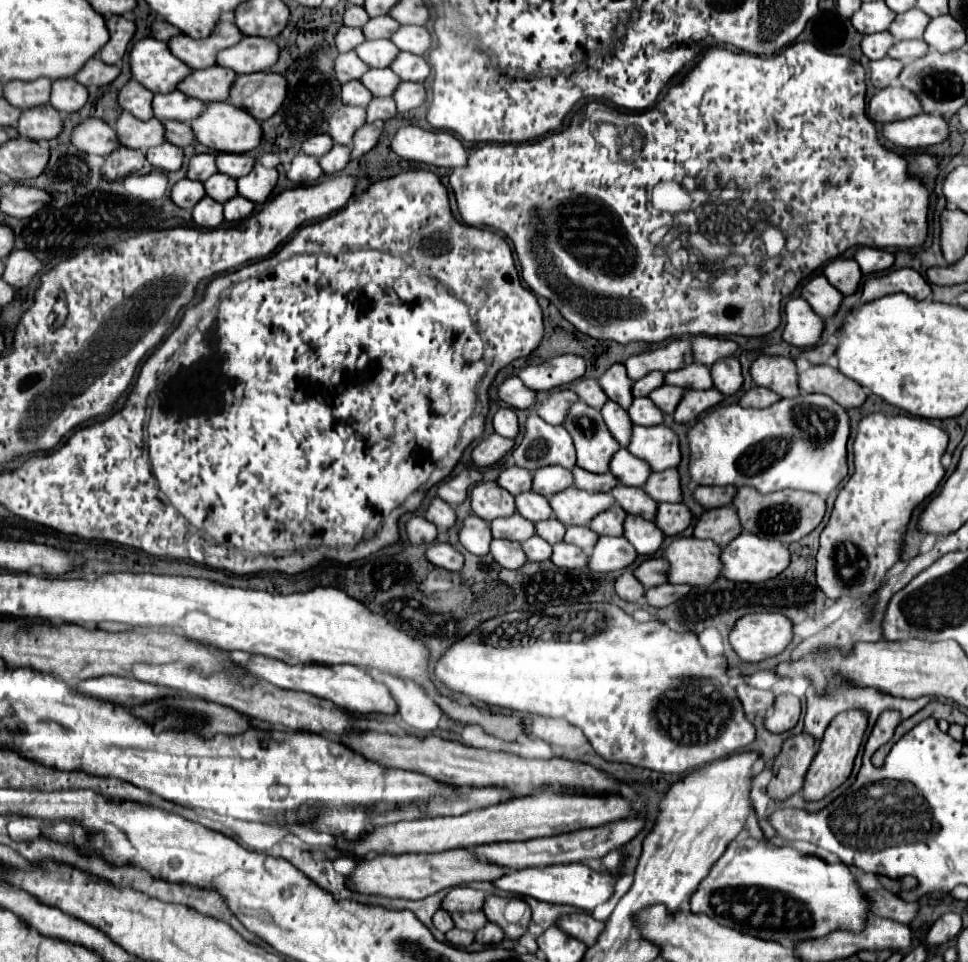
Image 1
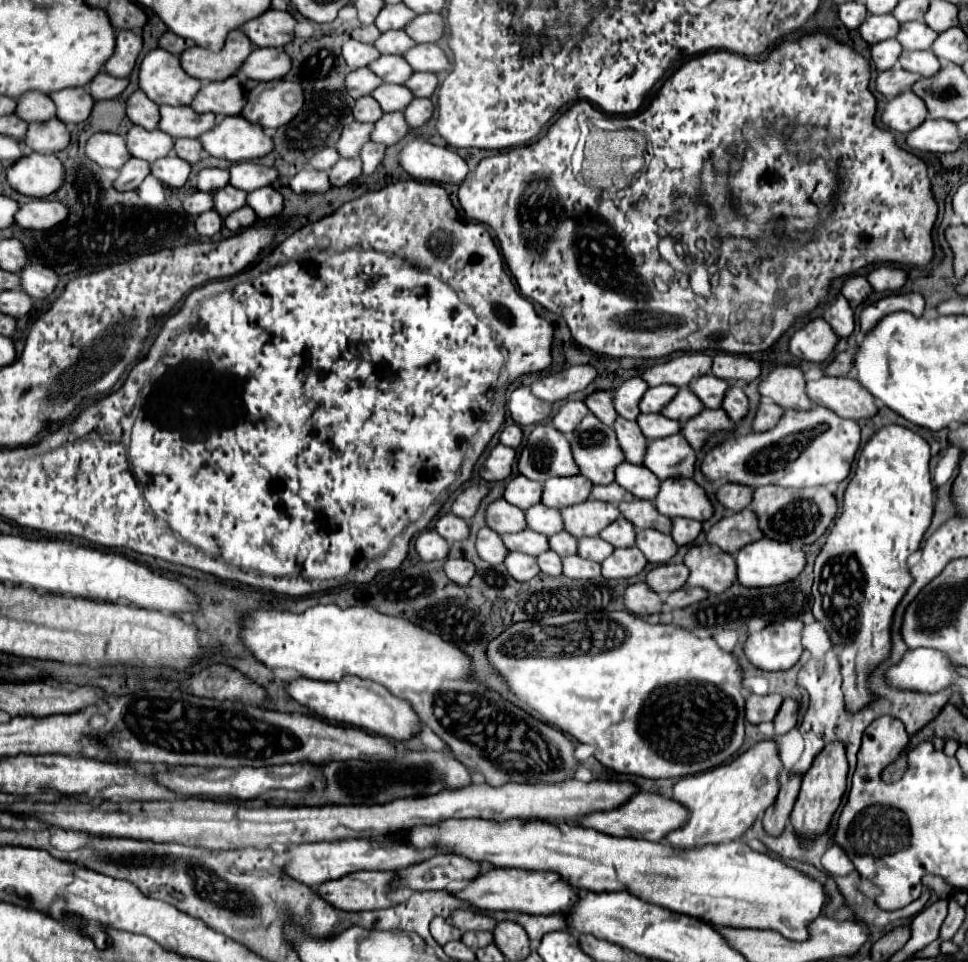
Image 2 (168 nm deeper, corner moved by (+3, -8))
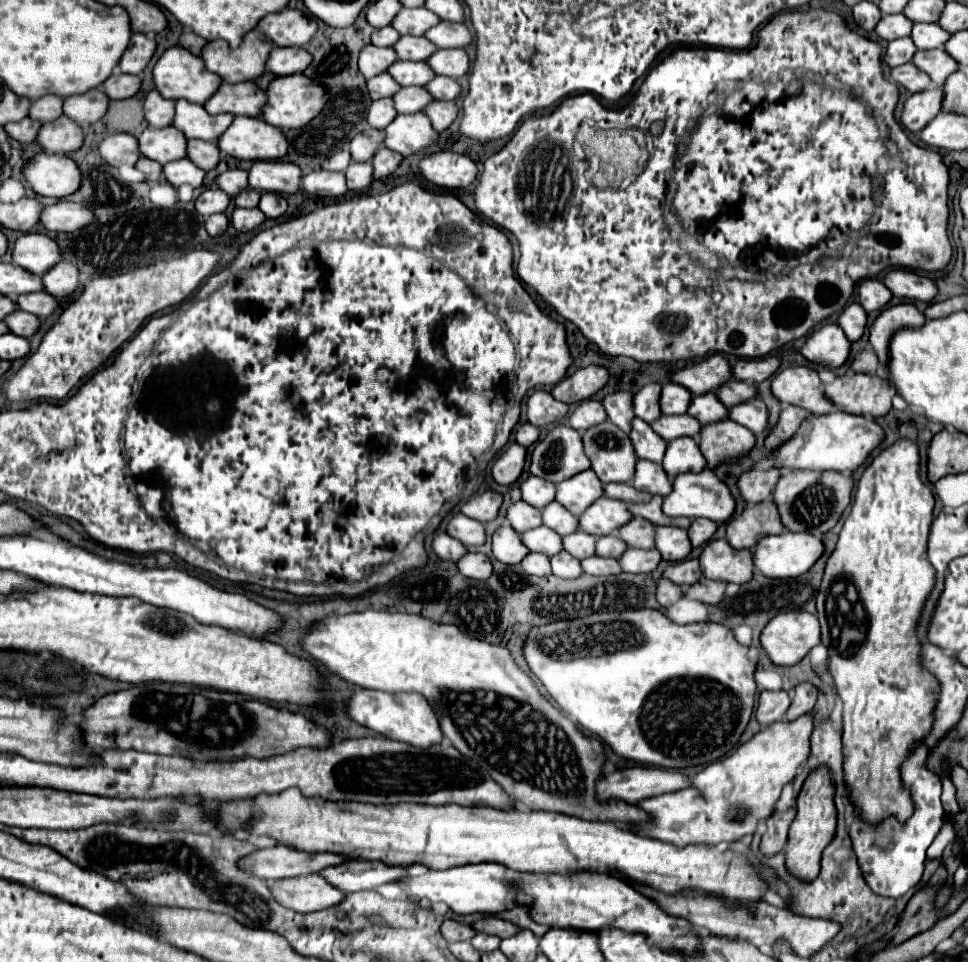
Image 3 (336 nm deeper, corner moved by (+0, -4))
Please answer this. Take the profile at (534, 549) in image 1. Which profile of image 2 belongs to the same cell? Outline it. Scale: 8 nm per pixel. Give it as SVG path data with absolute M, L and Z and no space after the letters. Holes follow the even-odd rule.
M548 550L548 552L540 554L536 560L538 560L538 566L544 574L548 574L548 576L560 576L562 574L562 558L556 552Z

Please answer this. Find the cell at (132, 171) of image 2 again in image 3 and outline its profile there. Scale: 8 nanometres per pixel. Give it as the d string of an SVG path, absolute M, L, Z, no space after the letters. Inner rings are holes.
M141 156L135 166L137 166L137 170L141 170L149 180L155 180L155 178L161 174L161 164L155 162L155 160L149 160L149 158L145 158L145 156Z

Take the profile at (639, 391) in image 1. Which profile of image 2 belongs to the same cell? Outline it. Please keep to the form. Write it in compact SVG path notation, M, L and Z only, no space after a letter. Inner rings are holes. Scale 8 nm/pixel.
M656 386L656 388L648 388L648 392L644 394L642 402L640 402L640 410L646 412L662 412L662 408L678 394L678 388L668 386Z

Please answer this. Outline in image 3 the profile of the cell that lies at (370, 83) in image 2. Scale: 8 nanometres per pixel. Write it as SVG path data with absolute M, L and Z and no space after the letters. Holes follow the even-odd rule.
M383 72L379 76L373 76L371 80L367 80L367 90L369 90L371 100L393 96L397 88L399 88L399 84L387 72Z

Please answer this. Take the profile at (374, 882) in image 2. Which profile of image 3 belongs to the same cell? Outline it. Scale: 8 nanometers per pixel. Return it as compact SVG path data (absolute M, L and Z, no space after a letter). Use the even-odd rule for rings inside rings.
M321 874L277 880L271 886L271 892L279 904L295 912L317 912L345 900L345 894L331 886Z

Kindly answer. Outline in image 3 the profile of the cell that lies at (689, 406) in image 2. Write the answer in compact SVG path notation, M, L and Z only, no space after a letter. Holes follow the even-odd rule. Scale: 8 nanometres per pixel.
M707 392L703 396L691 398L687 414L697 418L701 424L711 424L711 422L727 418L727 408L717 400L717 396L713 392Z

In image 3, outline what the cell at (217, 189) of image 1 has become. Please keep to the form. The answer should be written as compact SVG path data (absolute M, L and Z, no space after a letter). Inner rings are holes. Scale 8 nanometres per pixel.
M245 188L243 192L239 192L239 194L233 198L233 202L235 202L235 206L239 206L239 208L255 208L255 206L259 204L259 198L261 198L261 192L255 192L255 190L251 190L251 188Z

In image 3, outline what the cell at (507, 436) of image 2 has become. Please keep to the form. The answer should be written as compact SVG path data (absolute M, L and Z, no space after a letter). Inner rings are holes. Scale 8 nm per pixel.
M521 424L519 428L517 428L517 432L515 432L515 442L519 442L521 446L531 446L531 444L535 444L537 442L537 438L539 438L539 428L535 428L533 424Z

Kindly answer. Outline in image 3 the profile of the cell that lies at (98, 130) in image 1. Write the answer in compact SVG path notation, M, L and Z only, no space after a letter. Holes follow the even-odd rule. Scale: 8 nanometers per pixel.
M127 132L107 136L99 144L99 154L103 154L103 160L107 160L107 164L111 164L115 168L121 164L133 166L141 156L139 148L137 148L137 138Z

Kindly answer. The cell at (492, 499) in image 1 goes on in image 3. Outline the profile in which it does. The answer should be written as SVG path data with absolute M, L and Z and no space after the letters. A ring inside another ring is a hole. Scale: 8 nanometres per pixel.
M519 500L507 508L507 520L513 526L513 530L521 534L525 530L541 526L541 510Z

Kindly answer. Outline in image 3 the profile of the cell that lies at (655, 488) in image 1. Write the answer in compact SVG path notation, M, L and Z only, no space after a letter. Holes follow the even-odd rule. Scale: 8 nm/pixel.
M705 468L699 474L685 472L673 480L673 490L663 498L663 512L667 516L687 516L687 518L709 518L713 522L725 522L735 510L735 500L729 488L709 470Z

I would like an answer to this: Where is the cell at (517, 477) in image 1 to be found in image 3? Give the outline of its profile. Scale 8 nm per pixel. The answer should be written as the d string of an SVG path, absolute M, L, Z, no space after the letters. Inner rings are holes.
M529 476L519 488L521 488L521 498L535 508L543 508L555 500L555 484L551 484L549 480Z

